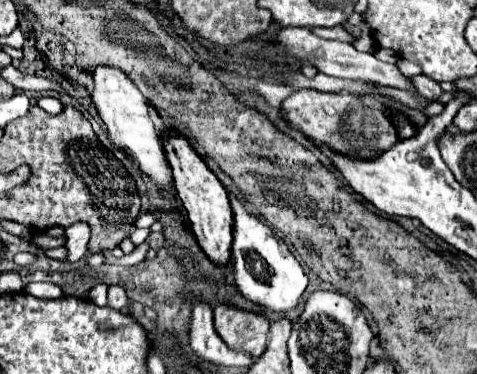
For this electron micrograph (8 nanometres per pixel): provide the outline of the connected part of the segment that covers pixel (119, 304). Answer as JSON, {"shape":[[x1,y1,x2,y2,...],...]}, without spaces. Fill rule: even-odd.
{"shape":[[108,286,108,304,116,310,122,310,128,306,128,296,120,286]]}

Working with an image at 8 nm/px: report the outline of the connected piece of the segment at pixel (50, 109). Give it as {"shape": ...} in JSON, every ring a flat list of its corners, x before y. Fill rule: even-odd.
{"shape":[[44,96,44,98,38,98,38,106,44,108,48,114,60,114,62,112,62,102,58,98,52,98,52,96]]}

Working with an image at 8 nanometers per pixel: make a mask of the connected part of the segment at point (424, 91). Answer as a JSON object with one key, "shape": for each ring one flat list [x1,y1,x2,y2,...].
{"shape":[[424,74,414,76,414,78,412,78,412,84,414,84,414,88,416,88,424,98,428,98,428,100,438,100,440,94,444,94,444,90,440,88,440,84,438,84,436,80,432,80,432,78,426,78]]}

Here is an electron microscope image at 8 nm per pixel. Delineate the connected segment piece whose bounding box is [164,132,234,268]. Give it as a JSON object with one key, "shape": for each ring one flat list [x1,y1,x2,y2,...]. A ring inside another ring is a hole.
{"shape":[[168,132,164,140,164,152,174,172,178,198,186,208,188,220,192,222,192,232,196,234,200,248,216,266,226,268,230,264,230,242,234,242,234,214,230,210,230,198,226,188,208,170,204,160,194,152,194,148,184,136,176,132]]}

